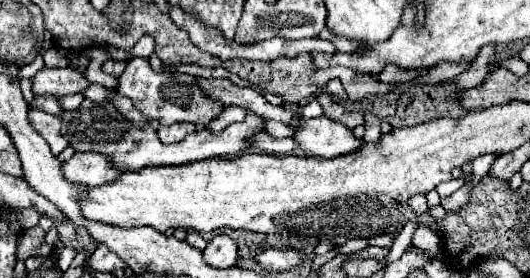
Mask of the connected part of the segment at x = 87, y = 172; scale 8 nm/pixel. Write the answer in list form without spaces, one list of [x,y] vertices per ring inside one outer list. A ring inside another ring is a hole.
[[[75,153],[69,161],[63,163],[63,175],[69,183],[81,183],[87,187],[105,185],[115,181],[121,175],[103,155],[99,153]]]

